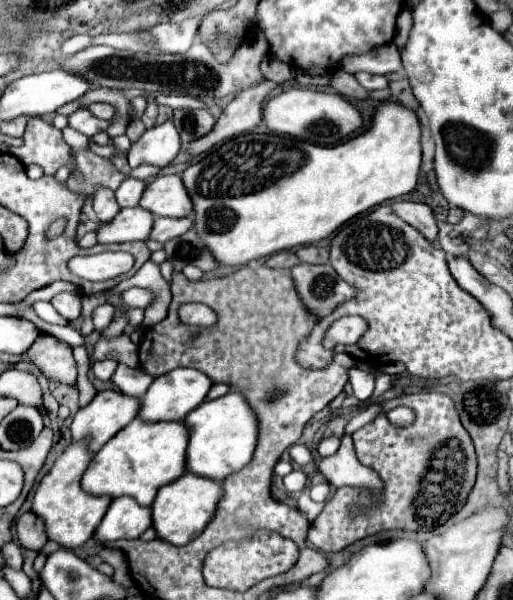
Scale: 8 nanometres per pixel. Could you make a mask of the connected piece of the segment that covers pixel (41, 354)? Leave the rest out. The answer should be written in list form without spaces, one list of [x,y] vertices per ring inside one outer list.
[[[41,333],[25,355],[45,375],[63,383],[75,383],[77,363],[73,359],[73,347],[67,341],[49,333]]]

